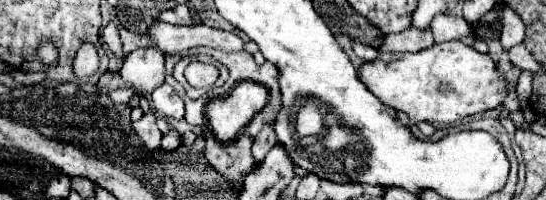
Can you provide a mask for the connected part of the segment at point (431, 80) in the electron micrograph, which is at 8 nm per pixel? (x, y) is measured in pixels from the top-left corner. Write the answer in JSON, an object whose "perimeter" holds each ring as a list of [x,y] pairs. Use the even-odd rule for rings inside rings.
{"perimeter":[[[463,41],[439,43],[419,53],[407,53],[405,59],[379,55],[361,67],[359,79],[381,103],[405,111],[411,125],[417,121],[451,125],[463,117],[497,109],[505,101],[509,85],[487,53],[479,53]]]}

